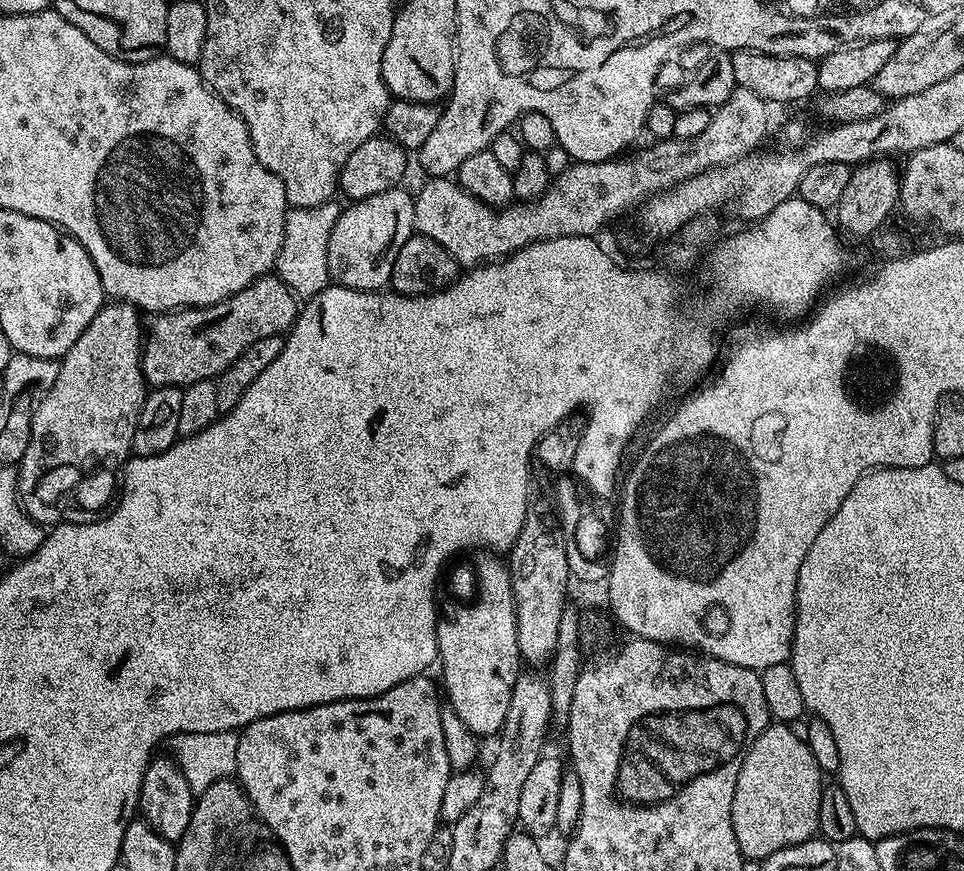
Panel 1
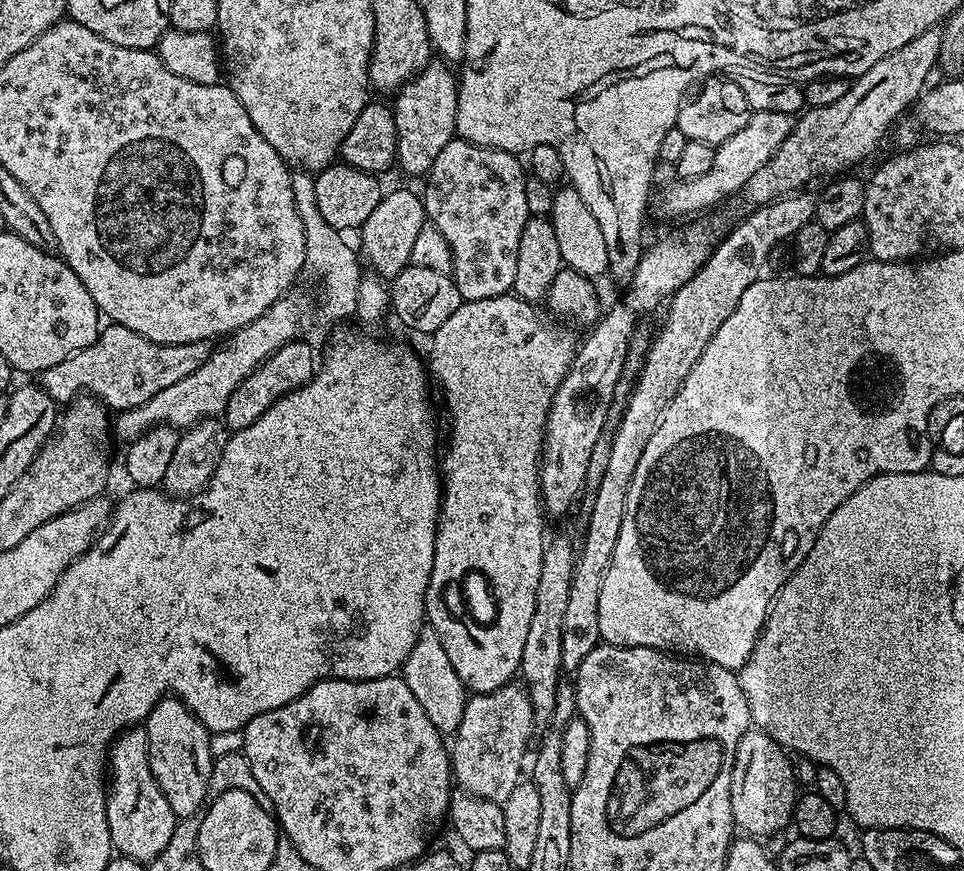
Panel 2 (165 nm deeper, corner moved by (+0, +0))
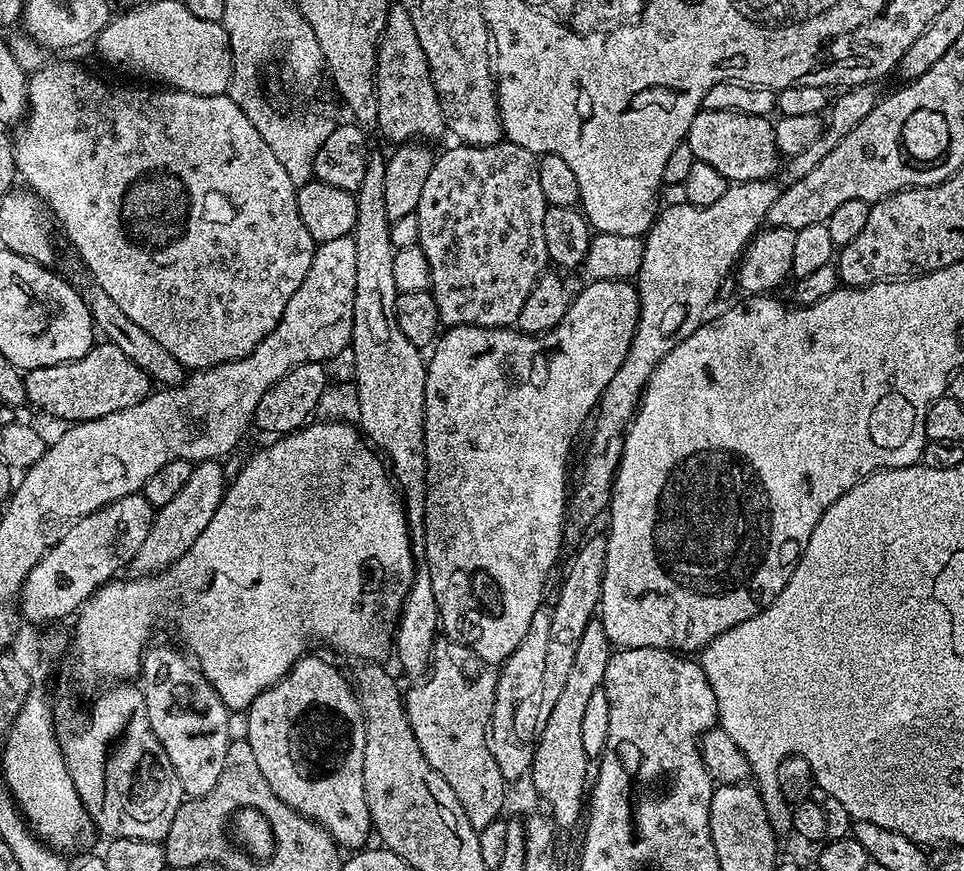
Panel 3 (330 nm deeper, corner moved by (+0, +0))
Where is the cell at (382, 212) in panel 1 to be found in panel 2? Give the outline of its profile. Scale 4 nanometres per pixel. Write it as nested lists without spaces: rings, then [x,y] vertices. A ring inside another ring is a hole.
[[[400,188],[397,192],[381,195],[378,206],[374,206],[370,218],[358,230],[360,244],[358,252],[363,263],[368,264],[373,273],[381,278],[397,276],[412,259],[414,241],[418,238],[418,230],[426,222],[424,201],[408,188]]]

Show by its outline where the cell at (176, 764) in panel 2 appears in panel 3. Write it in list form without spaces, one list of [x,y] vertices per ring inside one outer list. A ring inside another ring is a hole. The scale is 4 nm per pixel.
[[[152,646],[145,651],[138,687],[144,694],[150,730],[154,730],[166,758],[170,758],[170,766],[178,774],[185,797],[195,798],[210,794],[214,782],[218,782],[218,774],[222,774],[230,743],[226,734],[230,712],[195,663],[176,648]]]

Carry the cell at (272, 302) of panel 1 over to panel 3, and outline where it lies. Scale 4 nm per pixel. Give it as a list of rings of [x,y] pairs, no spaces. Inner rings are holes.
[[[107,342],[93,343],[91,350],[77,360],[27,369],[23,377],[25,401],[48,416],[68,420],[64,422],[93,420],[114,414],[114,410],[126,410],[126,406],[134,406],[146,399],[154,388],[144,369],[134,366],[118,346]]]

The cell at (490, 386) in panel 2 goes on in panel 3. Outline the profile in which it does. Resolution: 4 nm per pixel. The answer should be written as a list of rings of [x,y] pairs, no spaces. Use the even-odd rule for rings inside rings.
[[[608,280],[585,283],[585,288],[569,303],[562,322],[556,328],[543,334],[529,334],[521,332],[515,327],[483,328],[463,324],[457,328],[449,327],[435,341],[430,355],[426,360],[428,373],[426,374],[426,406],[424,407],[424,457],[428,463],[426,470],[426,506],[424,507],[424,545],[426,546],[425,562],[430,566],[430,587],[434,590],[434,602],[438,606],[440,627],[445,637],[451,638],[458,631],[460,612],[464,612],[464,603],[468,595],[474,591],[472,575],[475,572],[485,572],[496,583],[500,591],[500,624],[492,628],[490,646],[479,652],[479,659],[488,664],[503,665],[510,654],[526,638],[530,630],[530,621],[534,614],[545,603],[544,583],[560,556],[560,547],[566,544],[564,539],[564,525],[566,523],[566,501],[570,490],[566,486],[566,464],[568,462],[568,447],[576,436],[576,431],[584,424],[584,419],[593,415],[594,409],[600,403],[600,395],[610,386],[610,378],[618,374],[618,366],[626,358],[630,350],[630,342],[634,338],[634,330],[638,326],[640,317],[640,296],[636,292],[635,283],[628,280]]]

